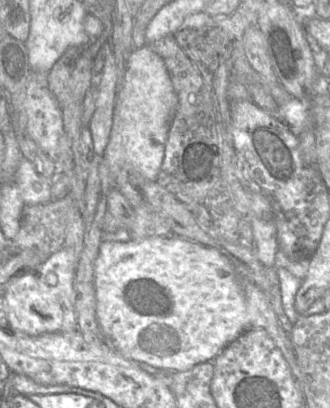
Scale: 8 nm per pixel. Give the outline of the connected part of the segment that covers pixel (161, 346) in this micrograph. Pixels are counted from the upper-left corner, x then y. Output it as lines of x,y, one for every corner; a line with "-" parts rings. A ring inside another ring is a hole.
158,236
158,237
148,237
139,240
132,240
130,239
127,242
117,242
117,241
102,241
99,246
99,251
97,258
94,264
94,284
95,284
95,291
96,291
96,313
97,319
100,326
100,329
105,337
107,337
112,343
113,347
120,352
122,355
127,357
128,359
134,362
142,362
157,367
159,369
165,369
170,371
184,371
194,367
196,364
203,363
203,362
211,362
215,359
215,357
231,342
237,339
244,331
248,328
248,316
247,316
247,308
246,308
246,301
245,296
242,291
242,288
237,280
234,268
230,263
229,259
222,255
221,252
217,251
212,247
208,247
199,243
195,243
189,241
185,238
181,238
178,236
166,237
166,236

